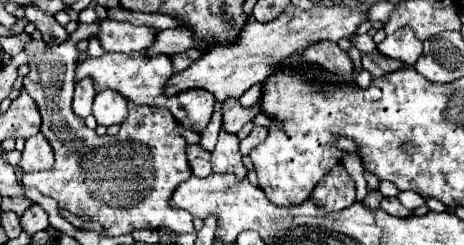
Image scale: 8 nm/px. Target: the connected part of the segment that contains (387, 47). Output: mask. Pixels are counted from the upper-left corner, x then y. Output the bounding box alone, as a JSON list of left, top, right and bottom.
[377,28,423,66]

